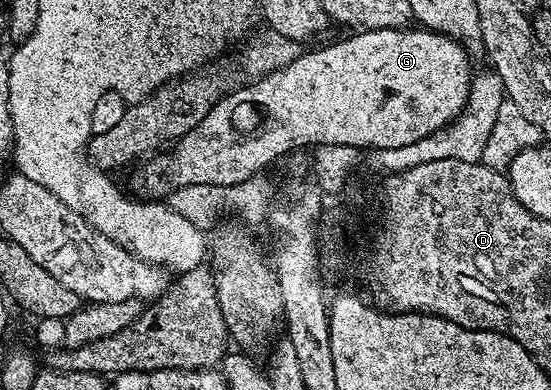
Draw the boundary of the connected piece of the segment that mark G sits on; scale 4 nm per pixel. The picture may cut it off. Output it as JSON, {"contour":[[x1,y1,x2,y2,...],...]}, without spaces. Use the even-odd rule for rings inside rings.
{"contour":[[421,26,358,30,347,40,314,48,311,52,310,49,303,51,302,55,288,62,288,66,246,82,250,84,235,92,227,91,216,106,208,110,208,118,181,136,171,147,174,148,171,152,162,150,151,155,138,172,141,195,166,198,184,186,243,184,266,170,262,168,268,167,273,160,297,148,340,144,359,150,377,150,420,142,420,138,443,131,467,107,472,83,469,59,466,49,457,40,444,32,432,32]]}

